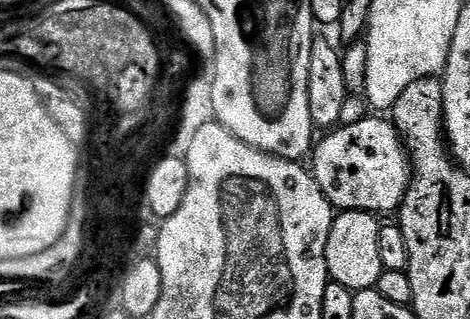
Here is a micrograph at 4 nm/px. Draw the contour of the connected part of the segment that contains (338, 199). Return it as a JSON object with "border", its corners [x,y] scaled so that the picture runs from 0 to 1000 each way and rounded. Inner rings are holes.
{"border":[[[796,364],[804,370],[770,370],[764,382],[745,382],[738,379],[734,389],[721,392],[717,401],[704,404],[700,411],[702,420],[694,436],[679,442],[674,455],[666,461],[664,470],[664,498],[668,495],[668,520],[664,517],[664,542],[672,567],[681,577],[681,589],[689,602],[689,614],[696,627],[702,630],[711,643],[713,661],[726,665],[732,658],[781,658],[785,671],[798,677],[815,677],[813,671],[830,671],[836,674],[840,661],[853,649],[855,630],[860,627],[860,614],[868,602],[868,589],[872,586],[872,564],[877,555],[877,498],[868,480],[868,461],[862,445],[857,445],[855,433],[847,420],[847,404],[838,398],[836,379],[817,373],[813,364]]]}

